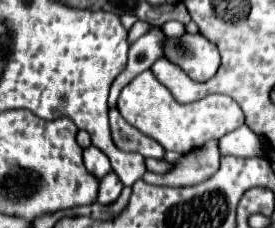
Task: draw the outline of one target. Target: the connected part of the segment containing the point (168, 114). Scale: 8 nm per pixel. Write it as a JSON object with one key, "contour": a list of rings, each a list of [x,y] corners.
{"contour":[[[150,69],[143,72],[143,74],[139,74],[131,84],[127,84],[123,88],[117,108],[119,108],[121,116],[131,126],[135,126],[137,130],[147,134],[149,138],[157,140],[165,150],[179,152],[179,154],[187,154],[193,148],[199,148],[207,140],[213,140],[213,138],[219,140],[225,134],[239,128],[241,122],[245,122],[243,120],[243,110],[229,96],[213,94],[213,96],[201,98],[197,102],[179,104],[173,98],[173,94],[161,82],[155,80],[155,76],[151,74]]]}

